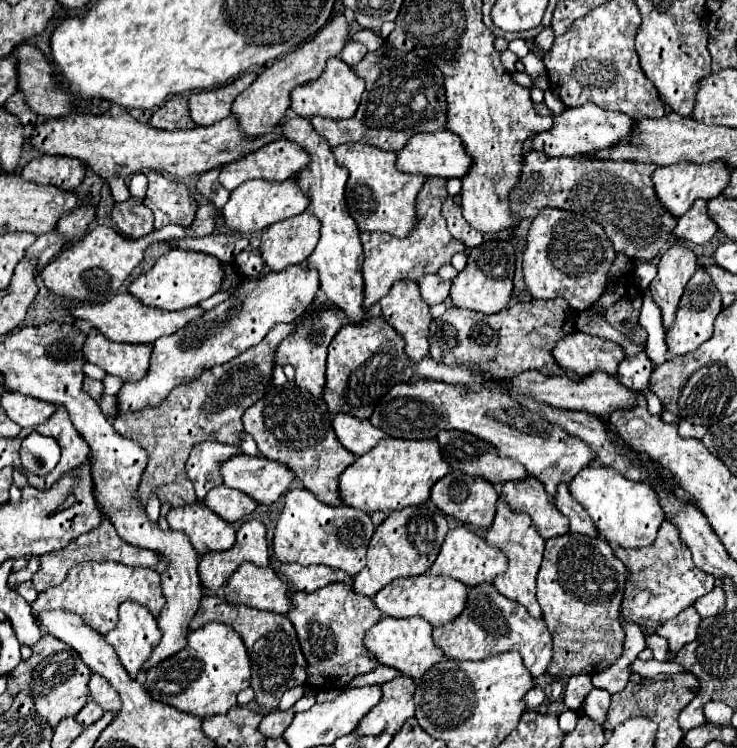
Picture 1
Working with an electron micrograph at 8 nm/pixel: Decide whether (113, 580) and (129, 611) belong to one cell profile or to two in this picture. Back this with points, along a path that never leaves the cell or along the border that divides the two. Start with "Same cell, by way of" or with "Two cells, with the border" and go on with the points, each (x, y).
Two cells, with the border (105, 636), (118, 624), (119, 608), (124, 601), (141, 603), (156, 618)

